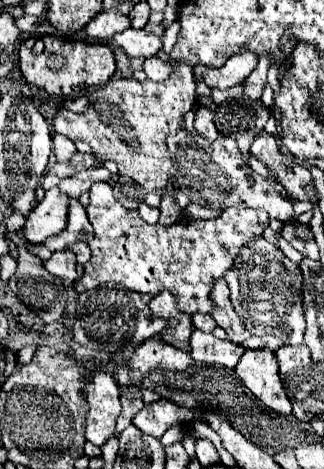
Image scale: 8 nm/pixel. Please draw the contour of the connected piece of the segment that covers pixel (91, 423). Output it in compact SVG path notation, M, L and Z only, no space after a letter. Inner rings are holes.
M92 371L84 383L84 395L90 405L86 415L86 439L94 445L102 445L114 435L114 423L122 409L118 383L104 371Z

